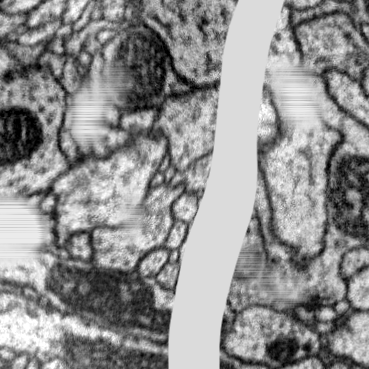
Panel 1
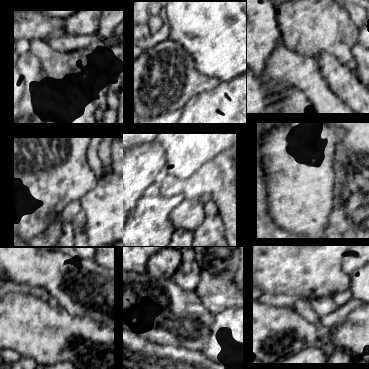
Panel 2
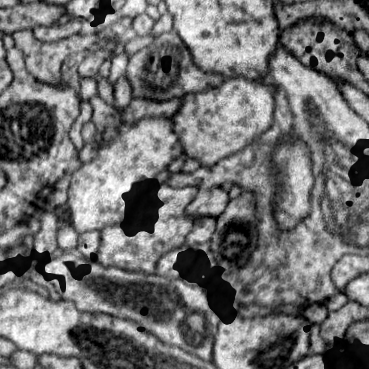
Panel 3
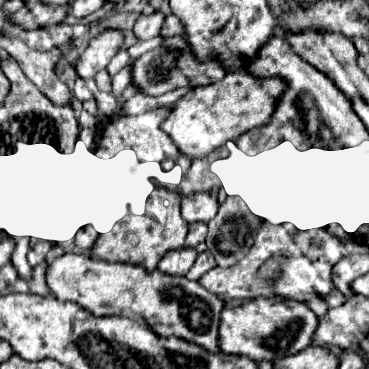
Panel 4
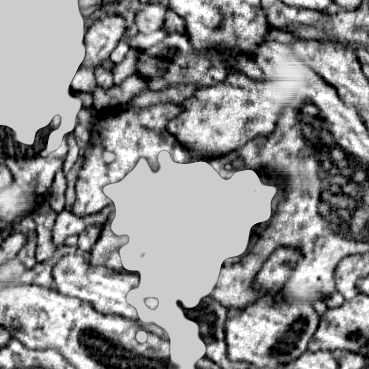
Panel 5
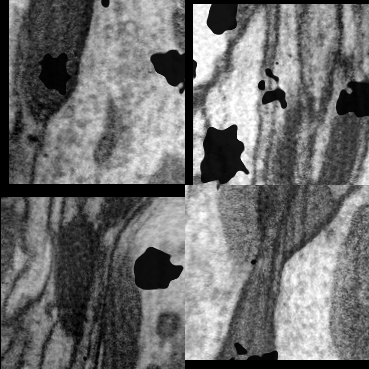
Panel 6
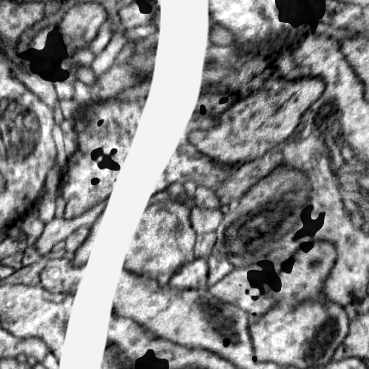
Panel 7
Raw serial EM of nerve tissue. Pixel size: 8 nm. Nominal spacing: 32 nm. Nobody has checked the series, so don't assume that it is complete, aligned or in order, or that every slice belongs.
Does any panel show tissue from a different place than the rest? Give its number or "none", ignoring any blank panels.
6

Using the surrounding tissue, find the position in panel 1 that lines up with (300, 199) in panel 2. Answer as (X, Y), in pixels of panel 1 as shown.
(298, 210)

